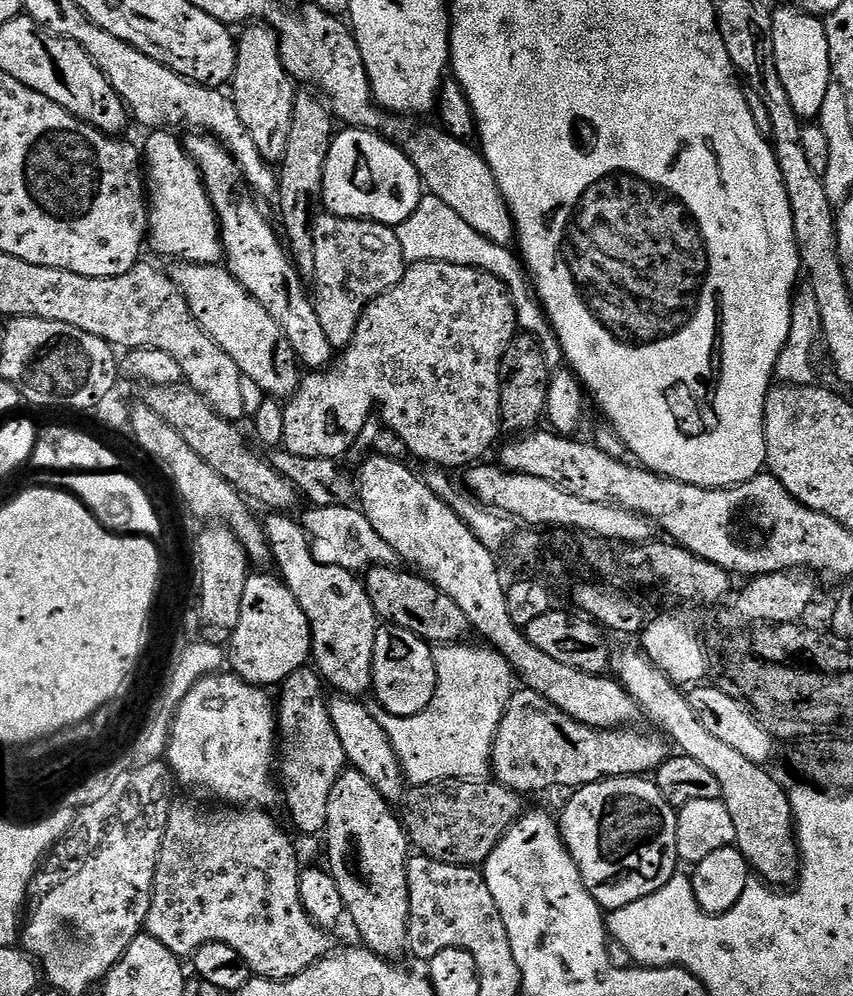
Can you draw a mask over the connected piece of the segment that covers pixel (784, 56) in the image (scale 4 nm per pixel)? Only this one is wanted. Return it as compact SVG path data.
M789 6L789 8L777 7L773 11L772 21L774 62L778 66L778 78L782 78L782 86L786 86L790 106L794 106L801 121L815 121L826 102L826 92L830 90L832 77L832 55L830 42L826 42L824 20L803 12L801 8Z

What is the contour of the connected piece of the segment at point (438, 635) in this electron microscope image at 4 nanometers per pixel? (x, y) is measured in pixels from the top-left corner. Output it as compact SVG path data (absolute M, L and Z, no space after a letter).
M376 565L364 576L368 597L381 621L386 620L393 627L410 630L434 646L461 643L471 635L472 624L469 618L449 595L438 590L436 584L432 584L427 577L398 569L391 565Z

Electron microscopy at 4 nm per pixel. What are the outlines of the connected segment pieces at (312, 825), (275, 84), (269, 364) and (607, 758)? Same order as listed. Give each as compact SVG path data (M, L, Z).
M305 666L294 670L279 685L278 692L278 780L282 785L282 800L288 803L288 816L298 831L308 836L323 833L328 827L326 806L330 790L334 790L334 782L338 782L348 764L330 718L329 697L324 696L326 685L315 667Z
M252 22L241 32L244 33L238 36L236 75L232 77L230 95L246 130L250 130L250 138L254 138L254 146L258 146L258 154L266 163L280 166L290 143L298 88L282 62L280 40L274 29L263 22Z
M183 262L171 269L172 280L186 298L198 326L238 366L241 376L258 382L262 390L272 398L288 398L300 387L301 377L280 376L276 365L276 351L282 348L280 327L259 302L241 286L227 267L220 264L186 264Z
M516 690L496 731L491 771L495 783L505 784L521 794L556 787L575 790L612 776L655 773L656 767L670 755L669 741L663 735L647 736L638 729L591 728L558 710L542 694Z

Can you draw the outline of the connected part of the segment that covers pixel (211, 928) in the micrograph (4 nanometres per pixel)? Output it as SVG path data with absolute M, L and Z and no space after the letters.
M177 803L173 807L172 813L169 814L168 825L162 840L162 850L156 867L156 881L152 887L152 905L146 921L147 935L158 938L172 953L181 958L191 957L206 942L217 940L226 946L234 946L234 950L238 950L238 954L242 954L242 958L246 958L246 962L257 976L265 976L271 980L285 980L291 976L302 974L302 970L314 966L323 956L329 955L329 933L320 925L313 924L312 919L309 918L302 906L302 898L300 897L302 863L300 864L299 858L296 857L296 848L292 845L291 838L280 829L280 824L272 817L271 811L255 806L216 807L220 808L207 808L204 804Z

